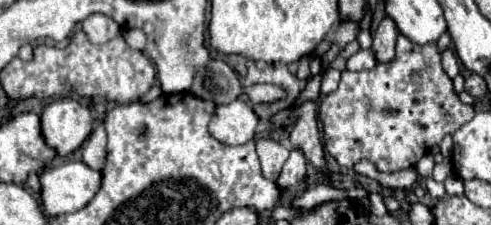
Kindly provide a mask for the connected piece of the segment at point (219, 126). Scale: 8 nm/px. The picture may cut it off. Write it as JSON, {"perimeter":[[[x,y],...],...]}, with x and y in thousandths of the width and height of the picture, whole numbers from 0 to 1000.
{"perimeter":[[[489,440],[464,458],[464,467],[444,467],[428,547],[424,582],[436,618],[460,644],[493,644],[517,618],[525,529],[513,493],[513,476]]]}

